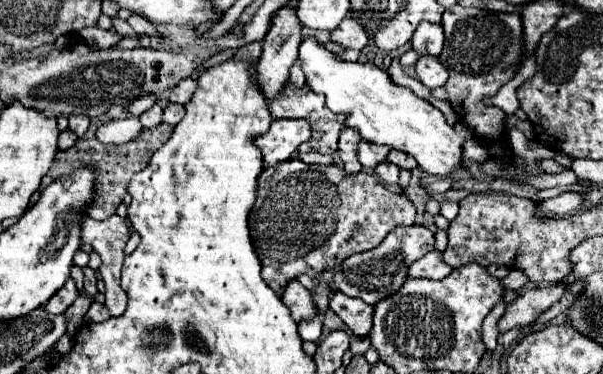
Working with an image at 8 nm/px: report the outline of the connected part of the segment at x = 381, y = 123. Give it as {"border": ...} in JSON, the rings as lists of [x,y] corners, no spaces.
{"border":[[[305,37],[299,47],[299,61],[307,79],[307,87],[327,97],[333,113],[343,113],[345,127],[357,129],[365,141],[381,143],[413,155],[421,169],[433,175],[449,175],[461,165],[461,145],[473,133],[465,125],[447,125],[443,113],[429,101],[417,97],[409,87],[393,83],[389,73],[375,63],[359,63],[339,59],[325,49],[315,37]]]}

